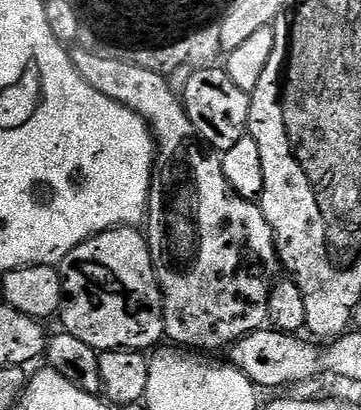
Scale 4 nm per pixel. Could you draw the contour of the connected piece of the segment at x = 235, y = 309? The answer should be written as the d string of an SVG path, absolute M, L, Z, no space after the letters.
M92 49L73 50L71 57L73 66L83 76L83 80L87 80L87 84L91 84L91 88L95 88L95 92L103 92L103 96L107 96L111 100L115 100L119 104L123 104L127 108L131 108L138 116L148 124L152 130L155 139L155 169L153 171L153 187L149 193L149 212L147 215L147 237L149 240L149 251L153 257L153 267L157 269L157 283L161 285L161 295L165 297L165 338L170 343L176 344L181 348L188 348L193 352L213 352L209 350L221 350L233 345L243 336L247 336L251 332L262 329L269 321L269 313L267 312L267 304L269 297L273 291L273 283L278 281L279 259L277 257L277 240L272 228L267 224L265 213L261 211L260 205L256 201L239 196L231 188L231 184L227 180L227 176L223 176L223 164L220 157L210 147L206 146L200 138L197 137L197 129L191 124L191 120L185 111L184 101L175 91L169 87L170 79L164 74L156 74L148 71L147 68L140 67L130 61L128 57L120 56L117 58L97 56Z

